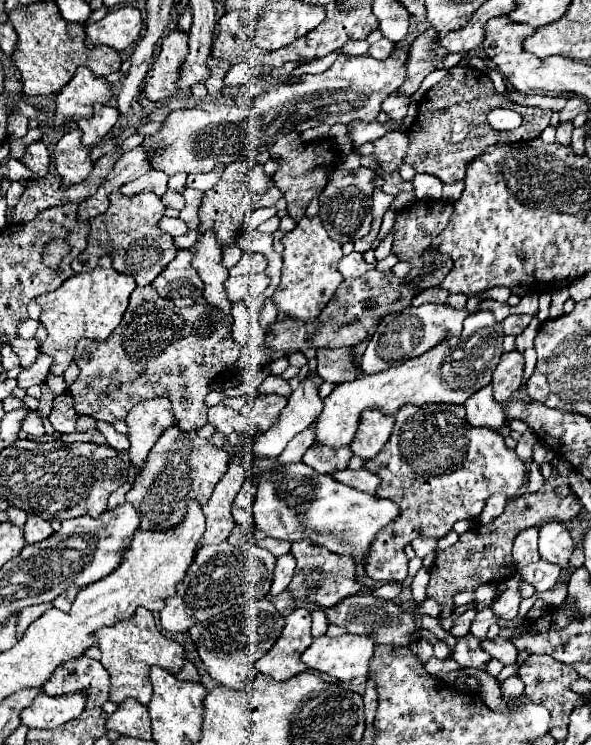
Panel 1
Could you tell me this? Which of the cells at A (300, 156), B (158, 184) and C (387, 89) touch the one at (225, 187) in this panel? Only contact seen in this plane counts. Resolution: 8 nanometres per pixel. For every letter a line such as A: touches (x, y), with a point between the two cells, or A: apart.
A: touches (277, 189)
B: apart
C: touches (235, 161)

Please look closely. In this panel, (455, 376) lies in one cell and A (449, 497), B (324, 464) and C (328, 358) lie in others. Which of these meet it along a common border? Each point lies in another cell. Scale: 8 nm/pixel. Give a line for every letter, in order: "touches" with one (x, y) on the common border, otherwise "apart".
A: touches (427, 403)
B: touches (331, 446)
C: touches (349, 380)

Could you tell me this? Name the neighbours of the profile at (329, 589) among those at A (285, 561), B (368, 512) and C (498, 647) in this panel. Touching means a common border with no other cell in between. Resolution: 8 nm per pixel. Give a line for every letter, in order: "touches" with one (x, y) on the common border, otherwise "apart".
A: touches (294, 569)
B: touches (328, 549)
C: apart

